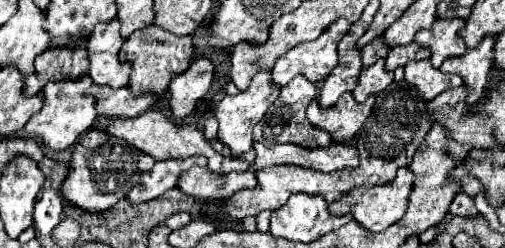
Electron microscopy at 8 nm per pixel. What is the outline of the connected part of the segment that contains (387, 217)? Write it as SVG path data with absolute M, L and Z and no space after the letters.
M401 167L397 171L397 177L385 185L375 187L355 187L343 195L343 199L329 205L331 215L345 215L351 213L357 223L361 223L369 231L385 231L389 225L397 223L403 217L403 211L407 211L407 199L411 195L411 183L415 175L411 175L409 167Z

